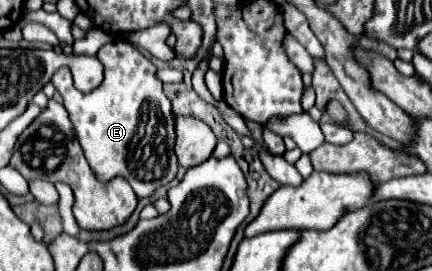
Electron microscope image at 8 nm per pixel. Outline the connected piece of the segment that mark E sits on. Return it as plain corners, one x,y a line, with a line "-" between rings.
127,40
109,42
99,50
99,60
105,66
103,82
89,94
79,92
74,86
71,70
61,67
51,78
55,88
63,96
63,106
69,112
73,128
83,146
85,158
99,180
107,182
115,176
123,176
139,198
153,194
159,186
171,182
177,174
177,156
173,152
175,146
175,114
169,98
163,92
163,82
157,78
157,66
145,58
139,48
135,48

